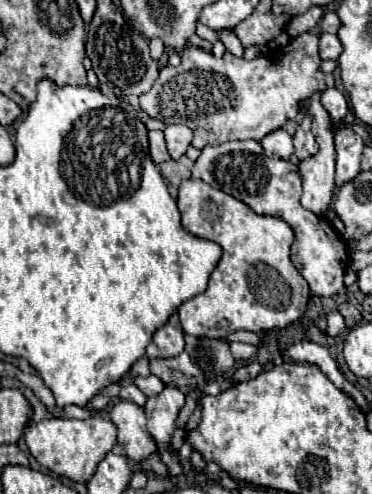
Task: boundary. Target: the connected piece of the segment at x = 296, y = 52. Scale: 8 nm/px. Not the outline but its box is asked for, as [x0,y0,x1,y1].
[140,34,334,148]

